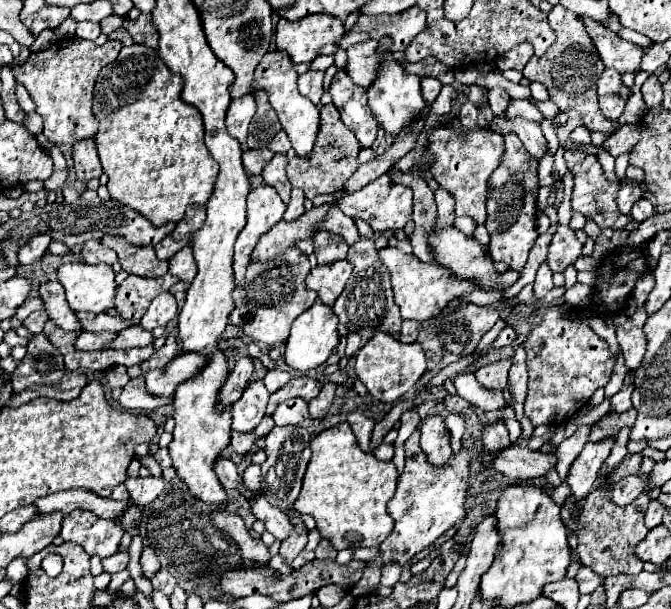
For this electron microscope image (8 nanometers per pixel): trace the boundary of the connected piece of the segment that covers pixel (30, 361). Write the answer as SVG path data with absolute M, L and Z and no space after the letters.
M30 334L28 352L12 374L14 392L26 390L30 384L56 384L64 376L64 356L50 344L44 334Z

